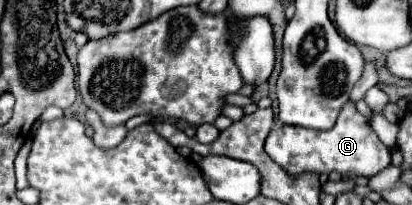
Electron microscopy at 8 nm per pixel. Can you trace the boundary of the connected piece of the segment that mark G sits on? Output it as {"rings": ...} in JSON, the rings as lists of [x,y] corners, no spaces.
{"rings":[[[351,100],[343,106],[331,130],[321,132],[321,130],[305,130],[301,126],[275,126],[265,140],[265,152],[291,176],[299,176],[303,172],[315,172],[315,174],[339,172],[341,176],[357,174],[371,178],[373,174],[385,170],[391,164],[391,150],[377,138],[367,118],[357,112]]]}

